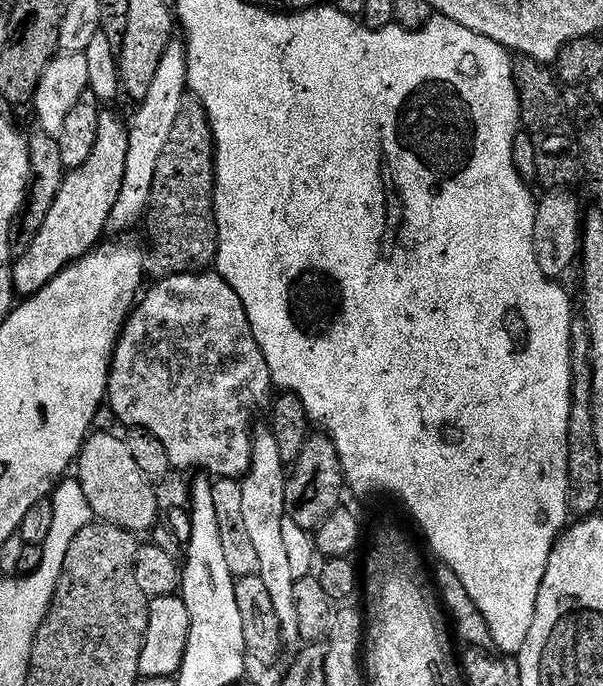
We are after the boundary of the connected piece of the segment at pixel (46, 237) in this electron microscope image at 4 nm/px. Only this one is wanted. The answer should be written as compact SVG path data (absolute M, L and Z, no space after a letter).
M101 111L98 142L94 142L90 158L65 175L58 198L54 198L54 206L50 206L50 214L46 214L42 230L38 230L38 238L30 242L30 250L26 254L15 257L12 291L17 297L27 298L38 294L42 286L58 278L62 270L66 270L75 260L87 256L105 239L110 210L114 210L114 202L118 202L118 190L122 188L128 141L125 117L120 117L116 112Z

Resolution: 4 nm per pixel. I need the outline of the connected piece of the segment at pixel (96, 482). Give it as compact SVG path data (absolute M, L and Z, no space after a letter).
M100 430L89 435L84 442L84 449L78 457L82 494L86 494L86 502L90 502L90 510L97 521L113 524L127 532L151 533L158 523L156 515L160 512L156 492L152 489L155 487L138 470L127 439L120 437L119 440L111 434L111 431Z

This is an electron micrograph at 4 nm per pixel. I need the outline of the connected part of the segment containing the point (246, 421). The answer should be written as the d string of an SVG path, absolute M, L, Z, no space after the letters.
M215 270L168 276L165 280L155 281L151 286L153 288L149 292L147 289L139 297L138 303L132 309L132 315L125 322L124 329L120 331L120 337L112 355L112 368L108 372L107 407L111 409L112 415L117 421L120 422L121 420L124 423L125 429L141 428L150 434L154 434L154 438L158 438L158 442L162 442L162 446L166 450L166 458L170 458L173 469L179 470L181 468L182 471L188 472L191 468L201 468L204 471L201 473L212 478L240 480L250 470L252 437L254 429L257 427L257 425L255 426L256 415L263 408L265 411L274 399L274 385L270 366L266 366L262 346L258 346L258 338L254 338L254 330L250 326L246 306L242 306L242 298L238 298L238 294L234 294L234 290L230 290L228 283Z

